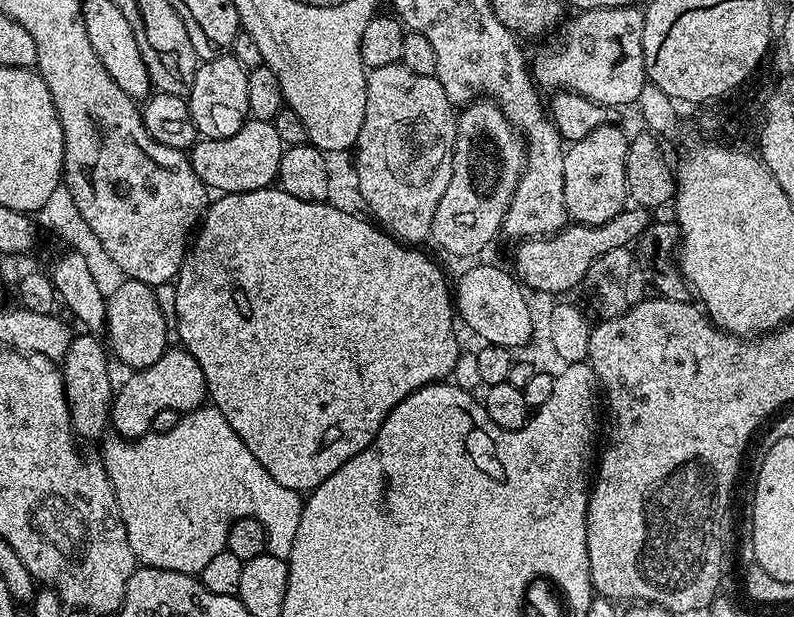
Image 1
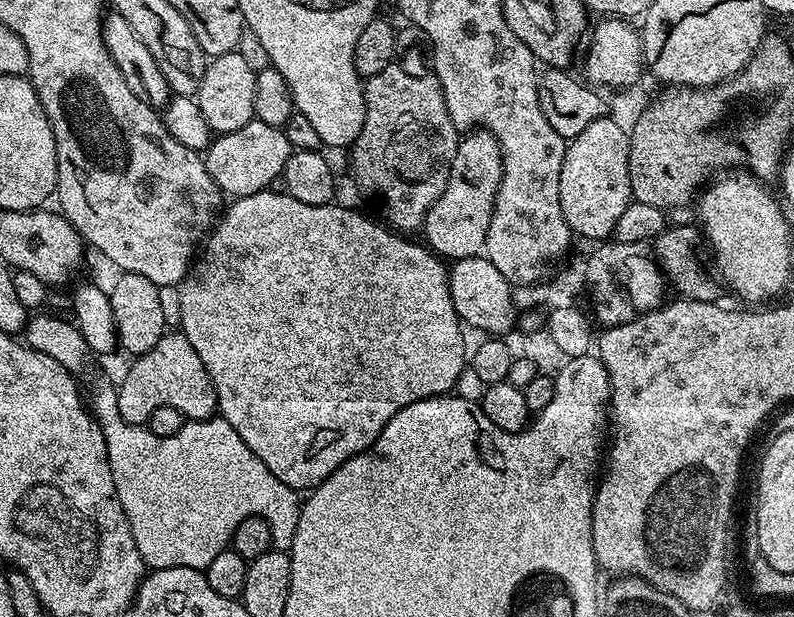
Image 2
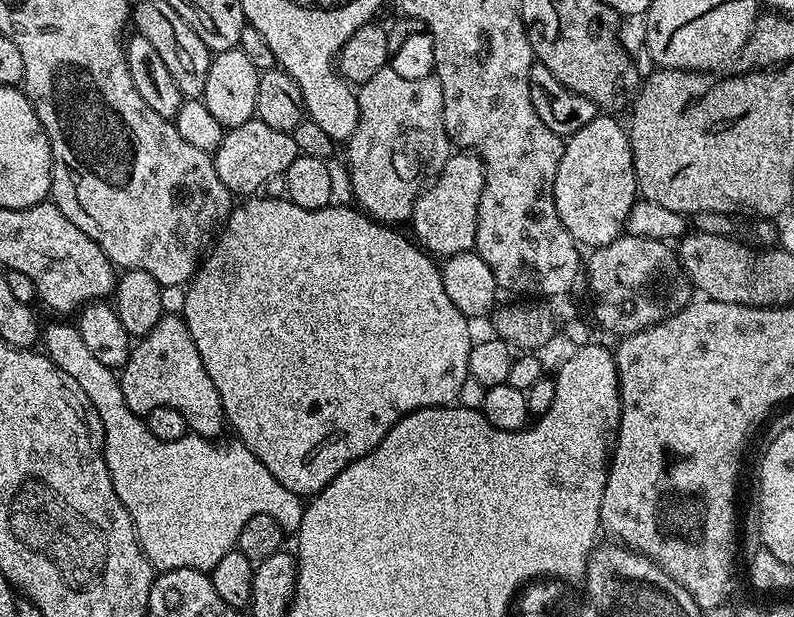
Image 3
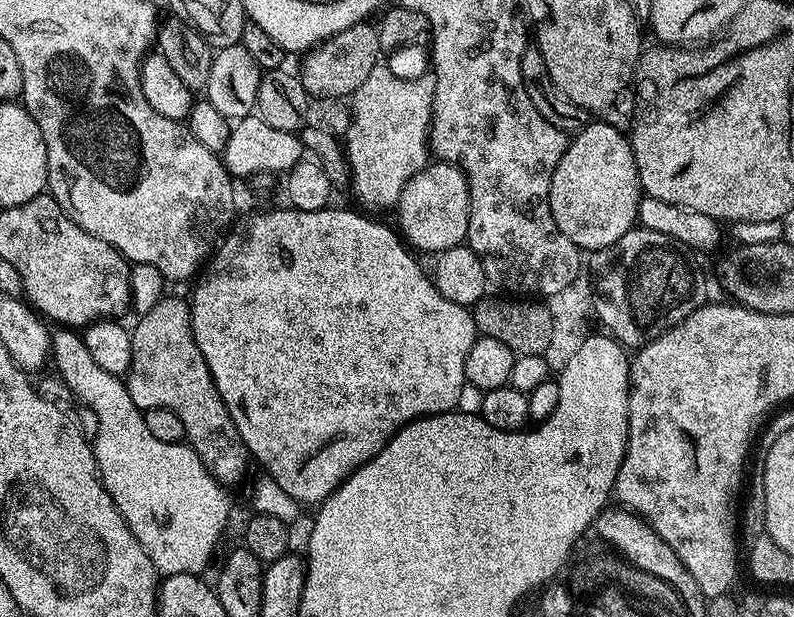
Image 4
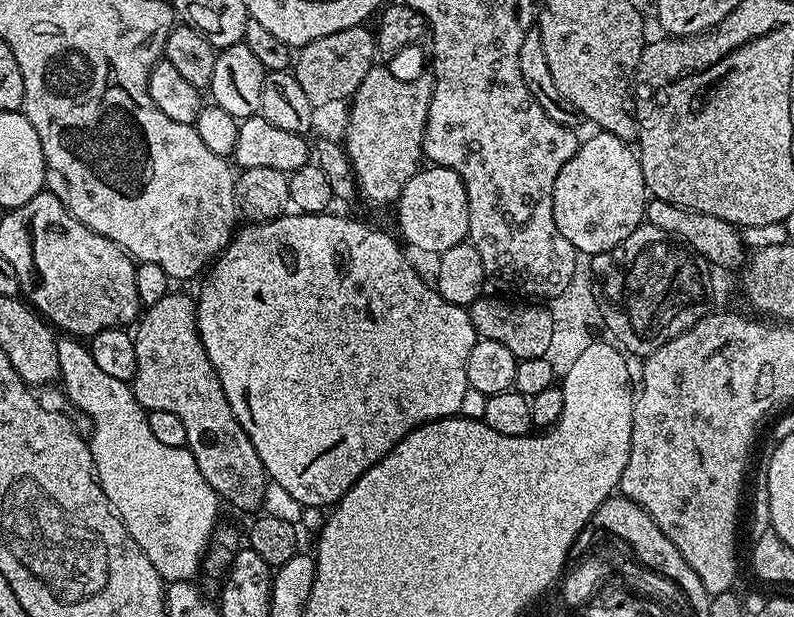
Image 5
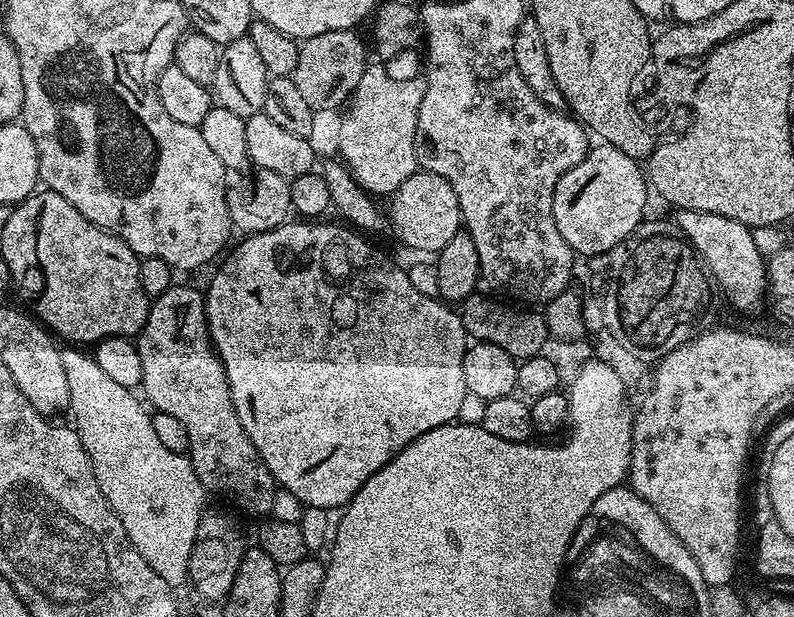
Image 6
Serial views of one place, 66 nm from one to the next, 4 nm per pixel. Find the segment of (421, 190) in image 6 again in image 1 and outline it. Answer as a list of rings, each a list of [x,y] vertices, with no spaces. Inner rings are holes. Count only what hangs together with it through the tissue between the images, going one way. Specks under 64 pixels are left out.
[[[480,98],[467,105],[459,113],[456,122],[456,145],[452,151],[450,186],[446,186],[446,194],[442,194],[438,210],[434,210],[431,243],[436,243],[442,251],[449,252],[452,256],[476,256],[496,235],[499,237],[504,227],[504,215],[510,206],[520,176],[524,173],[525,159],[526,148],[520,133],[512,127],[512,123],[504,117],[504,112],[495,102]]]

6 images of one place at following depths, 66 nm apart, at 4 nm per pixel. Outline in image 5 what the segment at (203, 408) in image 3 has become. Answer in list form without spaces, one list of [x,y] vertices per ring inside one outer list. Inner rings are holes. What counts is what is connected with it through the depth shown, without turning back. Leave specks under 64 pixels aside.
[[[169,291],[158,302],[147,305],[134,328],[136,376],[130,387],[136,401],[147,410],[170,410],[186,429],[186,445],[225,505],[233,504],[244,512],[263,509],[268,495],[268,471],[254,450],[254,442],[242,430],[226,402],[218,374],[202,346],[196,325],[196,302],[184,292]]]

